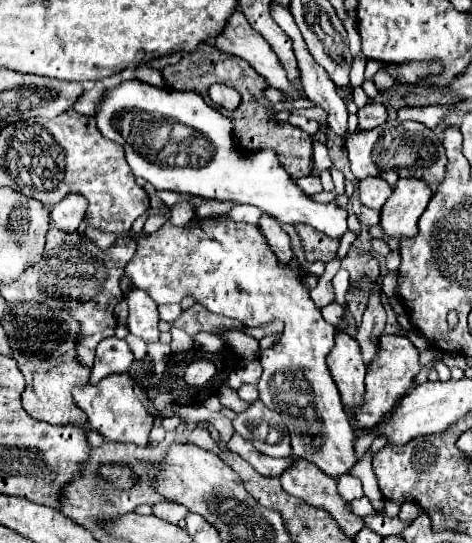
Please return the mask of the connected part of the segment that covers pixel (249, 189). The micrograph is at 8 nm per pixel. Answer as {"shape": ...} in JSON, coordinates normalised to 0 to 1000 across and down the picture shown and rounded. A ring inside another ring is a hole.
{"shape":[[[294,145],[256,149],[218,171],[201,223],[214,249],[265,274],[286,326],[303,326],[333,352],[358,348],[434,366],[540,378],[600,411],[650,411],[697,436],[722,436],[735,425],[735,389],[710,374],[667,374],[655,366],[595,308],[578,274],[511,282],[494,260],[489,223],[443,197],[422,171],[337,164]],[[375,230],[400,238],[392,260],[362,260]],[[375,282],[396,285],[400,300],[358,300],[358,289]]]}

